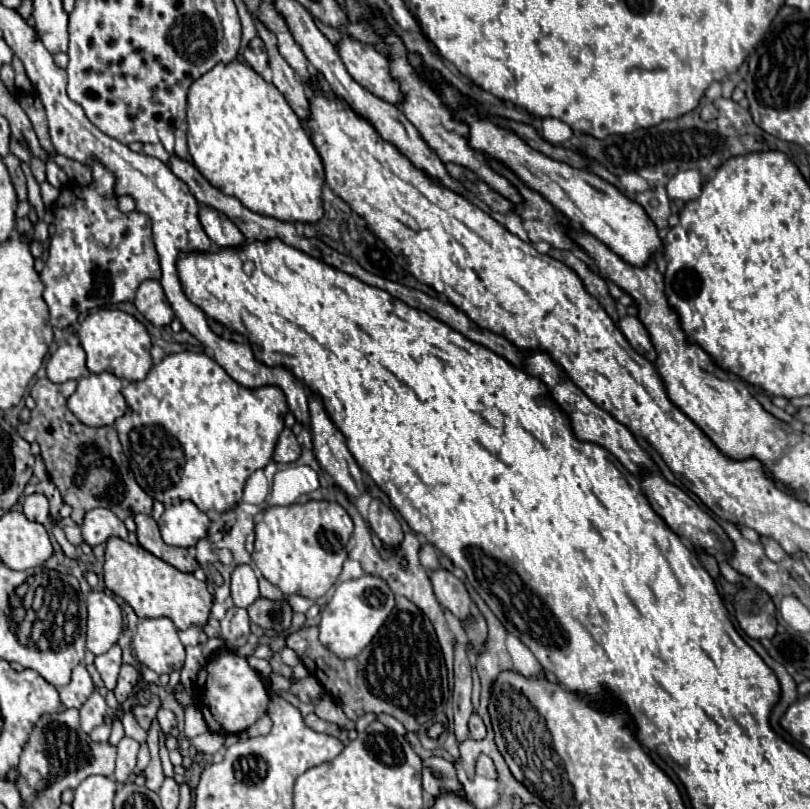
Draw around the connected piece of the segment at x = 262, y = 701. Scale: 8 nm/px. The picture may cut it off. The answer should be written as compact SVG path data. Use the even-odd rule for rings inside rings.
M221 649L199 671L197 681L193 685L193 697L205 717L207 727L211 731L219 731L225 735L233 735L249 729L259 717L267 713L269 707L269 695L259 673L255 673L249 667L247 659L237 657L229 649Z

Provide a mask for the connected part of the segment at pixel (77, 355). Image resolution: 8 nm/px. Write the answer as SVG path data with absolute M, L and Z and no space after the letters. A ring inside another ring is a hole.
M61 345L47 363L47 377L53 383L79 379L85 371L85 351L79 345Z

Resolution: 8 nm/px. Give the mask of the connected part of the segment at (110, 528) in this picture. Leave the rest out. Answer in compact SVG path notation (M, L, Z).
M97 507L85 515L81 523L81 535L83 535L83 543L95 547L107 543L109 537L127 539L127 529L123 521L117 519L109 509Z

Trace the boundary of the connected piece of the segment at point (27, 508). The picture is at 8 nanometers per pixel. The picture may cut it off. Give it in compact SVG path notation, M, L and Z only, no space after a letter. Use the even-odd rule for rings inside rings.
M39 493L29 495L23 503L23 513L29 521L45 523L49 519L49 503L47 503L45 495L39 495Z

